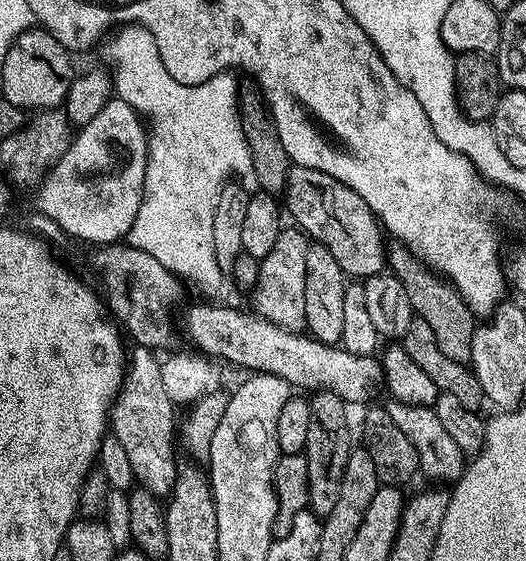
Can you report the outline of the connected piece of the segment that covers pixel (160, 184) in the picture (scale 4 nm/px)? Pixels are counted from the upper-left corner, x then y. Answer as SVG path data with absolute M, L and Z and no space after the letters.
M139 24L119 27L105 44L106 60L114 64L113 91L117 99L128 102L128 106L135 108L139 116L148 118L144 190L136 222L132 222L128 243L136 250L144 250L144 254L152 254L152 258L156 258L156 262L160 262L164 270L168 270L187 285L195 284L206 295L203 297L213 297L210 295L221 286L222 280L224 284L224 274L220 266L216 266L216 254L212 254L212 214L216 214L220 194L231 183L230 176L235 176L238 179L235 181L240 182L241 187L247 190L258 188L252 168L252 156L241 129L240 84L233 80L230 72L221 72L219 76L208 78L208 82L203 84L176 82L172 74L164 70L156 38L143 32Z

